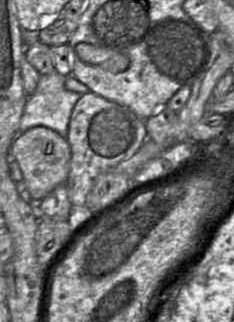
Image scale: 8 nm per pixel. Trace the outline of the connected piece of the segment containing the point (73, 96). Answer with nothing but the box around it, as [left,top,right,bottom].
[19,71,82,137]

